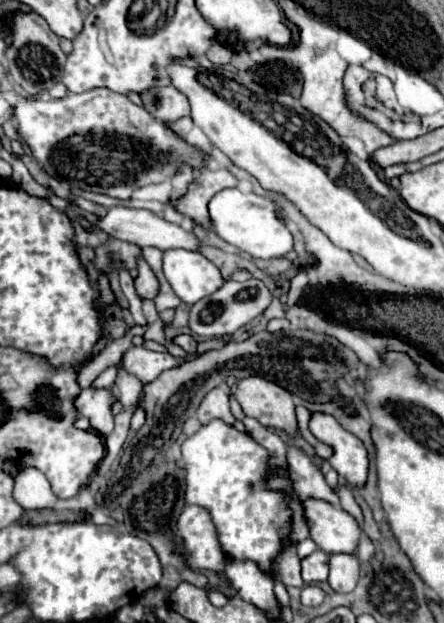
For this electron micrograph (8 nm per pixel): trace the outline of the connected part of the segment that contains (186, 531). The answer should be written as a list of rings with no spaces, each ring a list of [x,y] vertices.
[[[186,505],[178,521],[178,533],[190,551],[190,567],[224,571],[226,555],[208,509],[200,505]]]

